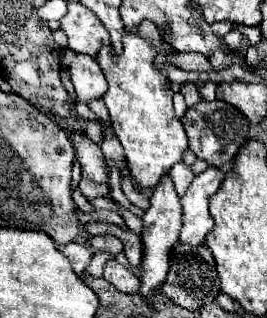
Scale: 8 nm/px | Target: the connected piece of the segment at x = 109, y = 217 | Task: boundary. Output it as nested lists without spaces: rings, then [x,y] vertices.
[[[76,206],[76,212],[78,212],[78,218],[82,222],[108,222],[108,224],[116,224],[116,226],[124,226],[122,218],[114,212],[114,210],[94,210],[94,212],[82,212],[78,206]]]

